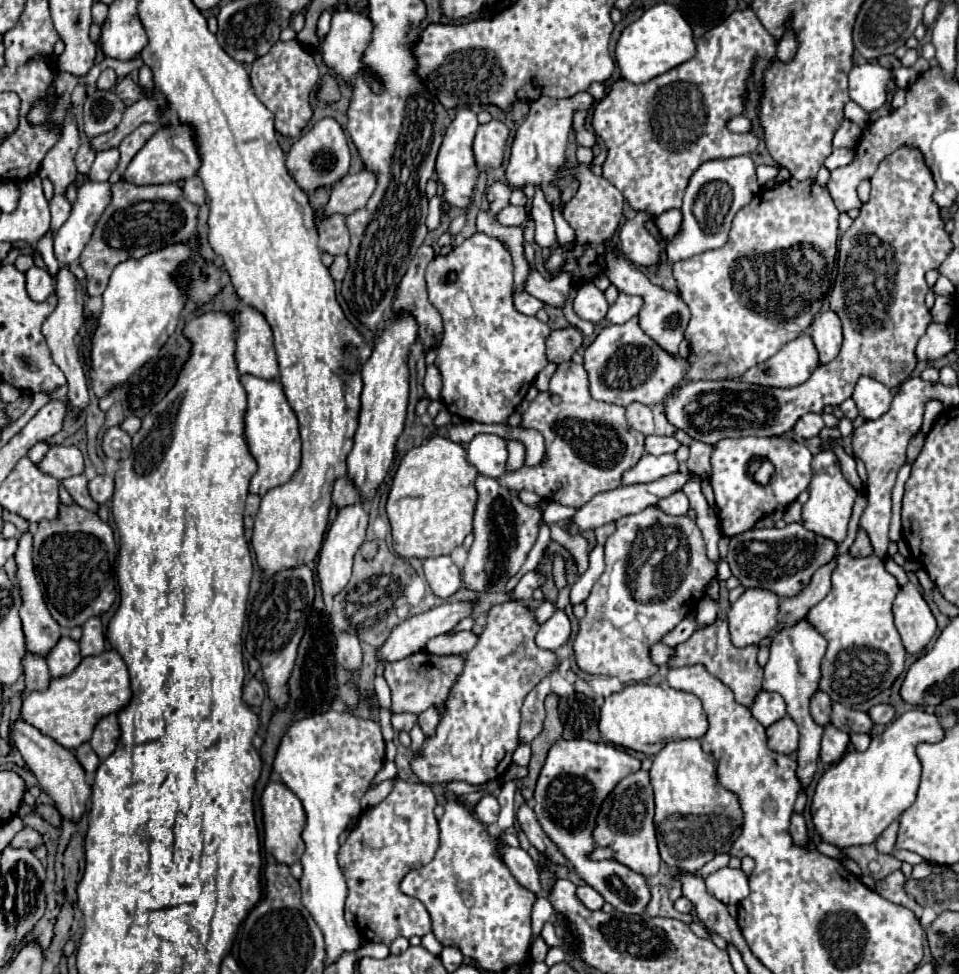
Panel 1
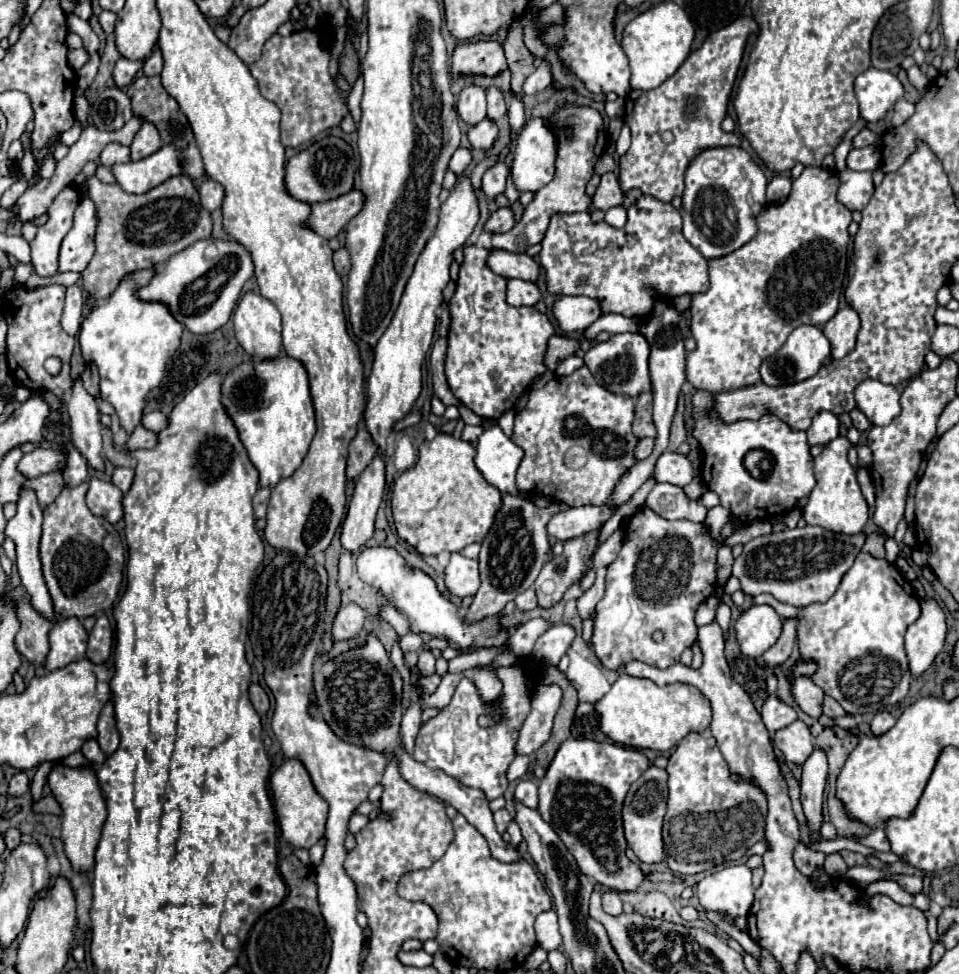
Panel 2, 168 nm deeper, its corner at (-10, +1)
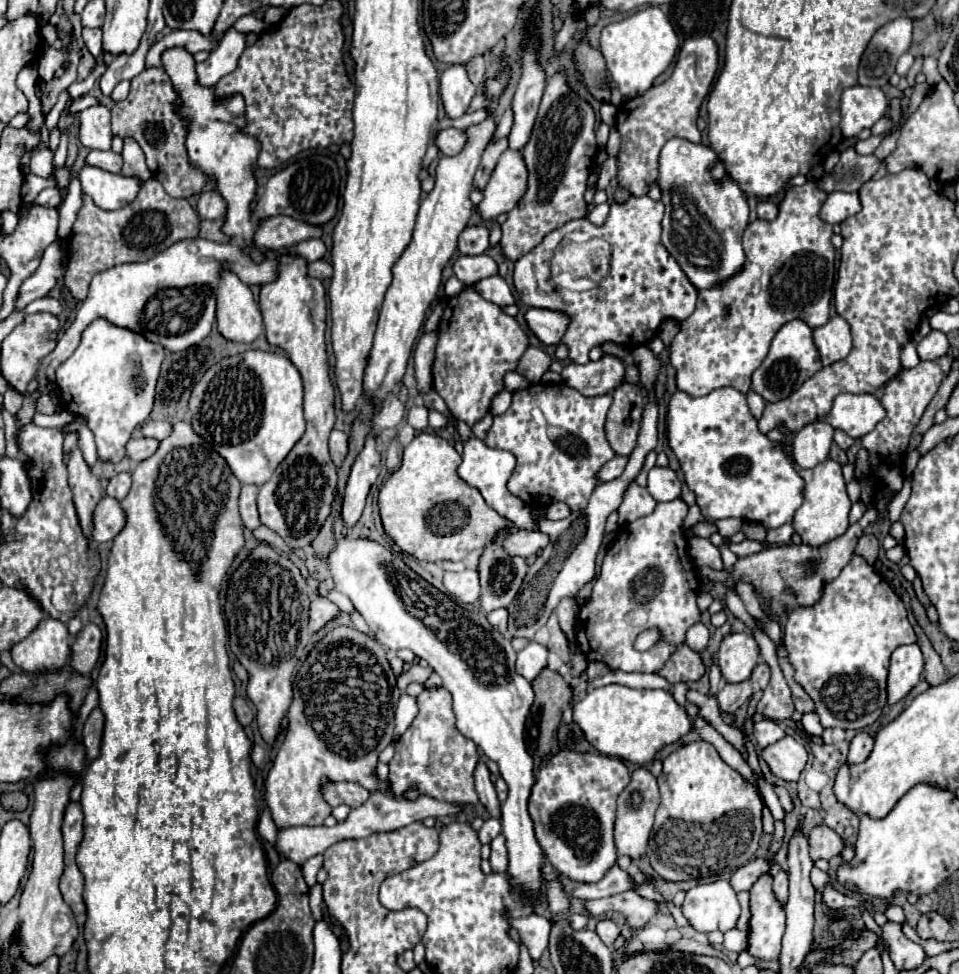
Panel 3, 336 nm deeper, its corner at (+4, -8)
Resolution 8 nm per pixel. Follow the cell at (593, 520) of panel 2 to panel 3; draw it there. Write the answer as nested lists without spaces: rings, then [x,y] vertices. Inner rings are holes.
[[[517,529],[513,533],[503,535],[503,549],[507,555],[511,557],[529,557],[533,553],[537,553],[539,549],[543,549],[549,543],[549,537],[545,537],[545,533],[541,531],[525,531],[525,529]]]

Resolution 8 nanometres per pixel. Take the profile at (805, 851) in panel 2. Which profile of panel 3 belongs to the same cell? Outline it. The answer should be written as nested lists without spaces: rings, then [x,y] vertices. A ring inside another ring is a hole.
[[[779,871],[775,877],[773,877],[773,895],[775,899],[781,903],[781,907],[785,907],[787,903],[787,873],[785,871]]]

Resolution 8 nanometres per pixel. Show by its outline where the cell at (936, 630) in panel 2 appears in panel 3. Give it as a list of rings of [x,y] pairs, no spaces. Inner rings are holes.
[[[901,645],[891,655],[891,667],[887,675],[887,703],[901,701],[921,679],[923,653],[919,645]]]

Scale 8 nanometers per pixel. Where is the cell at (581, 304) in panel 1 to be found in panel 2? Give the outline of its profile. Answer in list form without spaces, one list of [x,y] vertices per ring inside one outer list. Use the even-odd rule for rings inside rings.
[[[561,296],[553,306],[553,314],[565,332],[575,332],[591,326],[603,312],[599,300],[587,296]]]

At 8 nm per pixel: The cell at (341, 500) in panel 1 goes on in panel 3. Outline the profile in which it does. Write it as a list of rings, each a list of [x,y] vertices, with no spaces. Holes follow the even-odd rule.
[[[331,431],[329,437],[329,451],[331,451],[331,459],[335,463],[335,467],[339,467],[347,455],[347,435],[343,431]]]

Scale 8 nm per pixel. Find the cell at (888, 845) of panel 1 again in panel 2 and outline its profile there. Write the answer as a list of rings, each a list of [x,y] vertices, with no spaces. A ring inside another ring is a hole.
[[[875,828],[869,836],[861,838],[859,842],[865,844],[865,846],[869,846],[869,848],[873,848],[873,850],[877,850],[877,852],[889,852],[891,850],[891,844],[889,844],[887,834],[885,834],[883,828]]]

